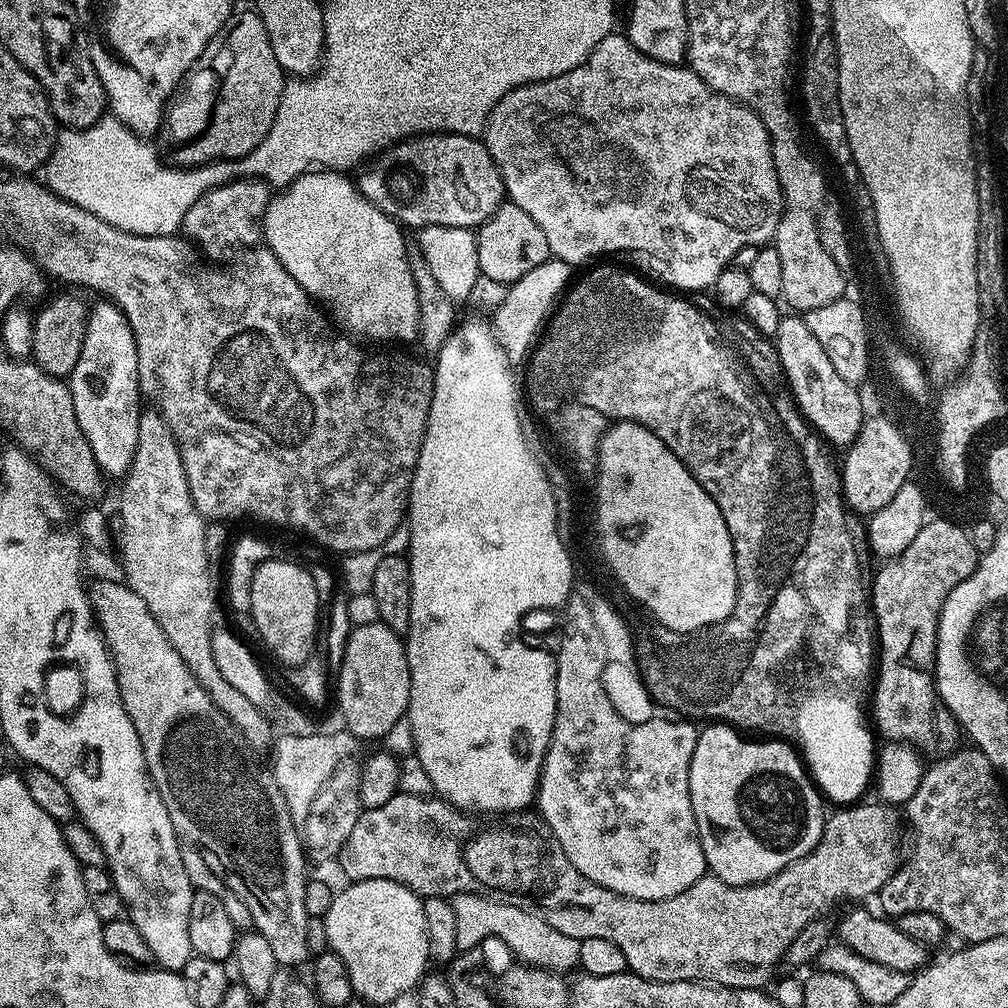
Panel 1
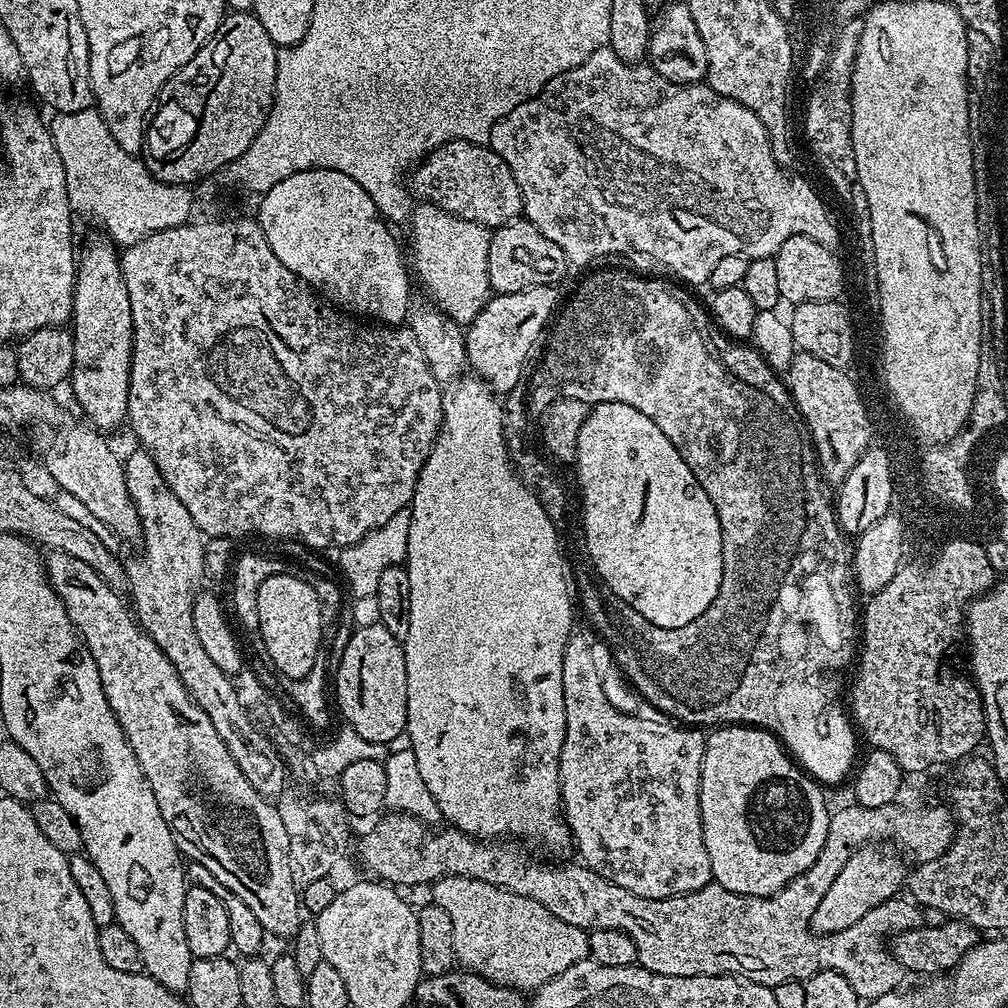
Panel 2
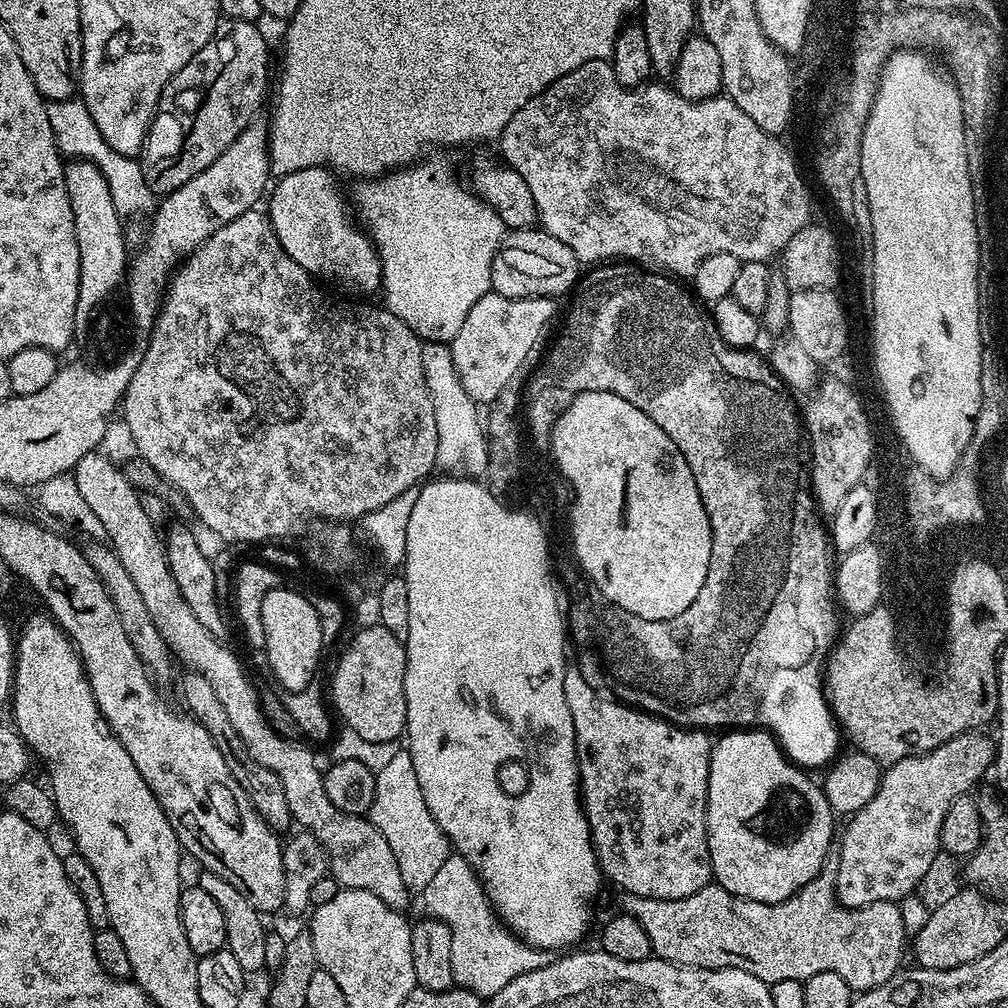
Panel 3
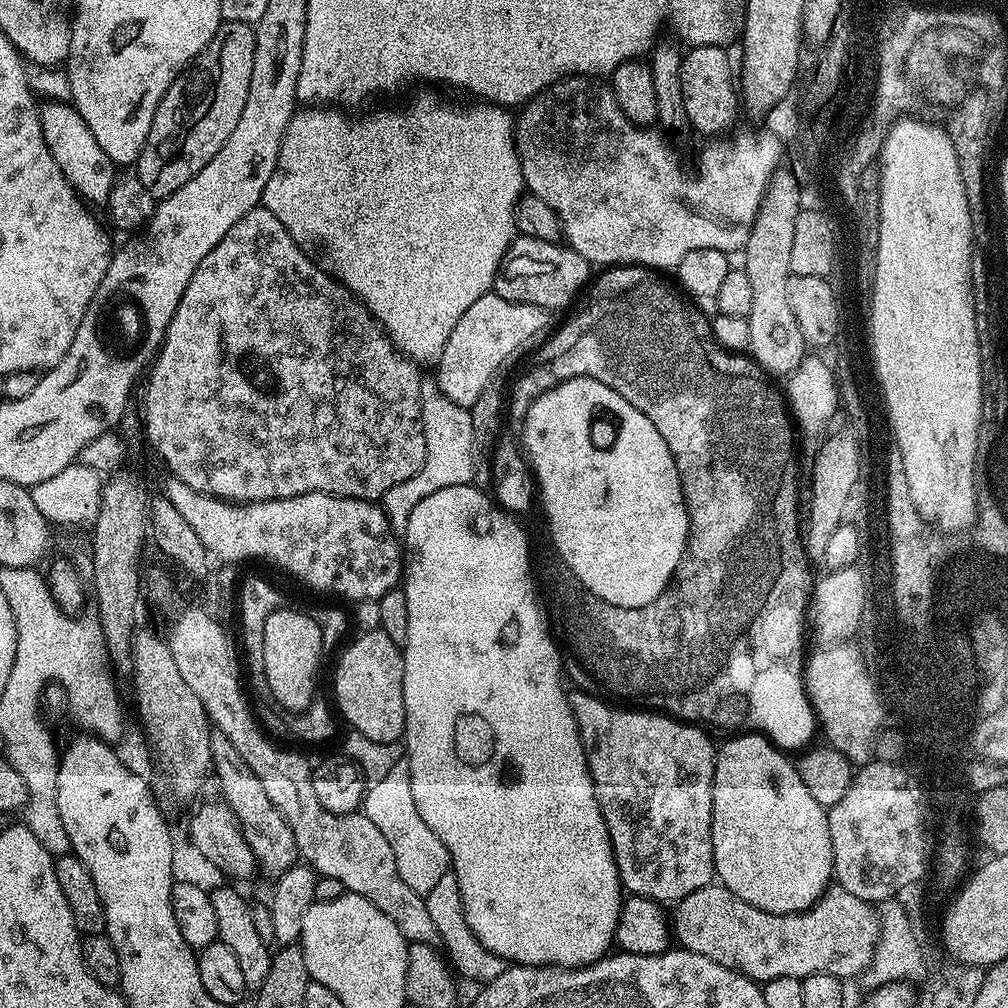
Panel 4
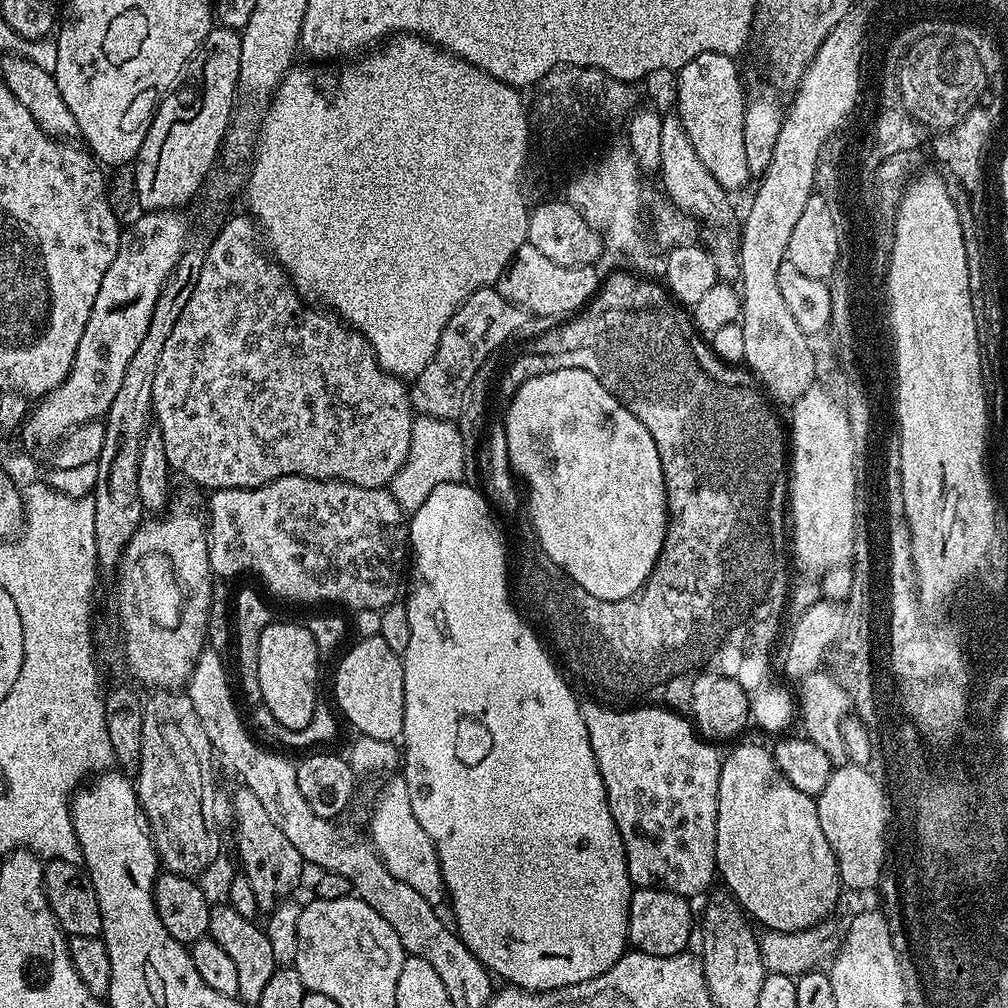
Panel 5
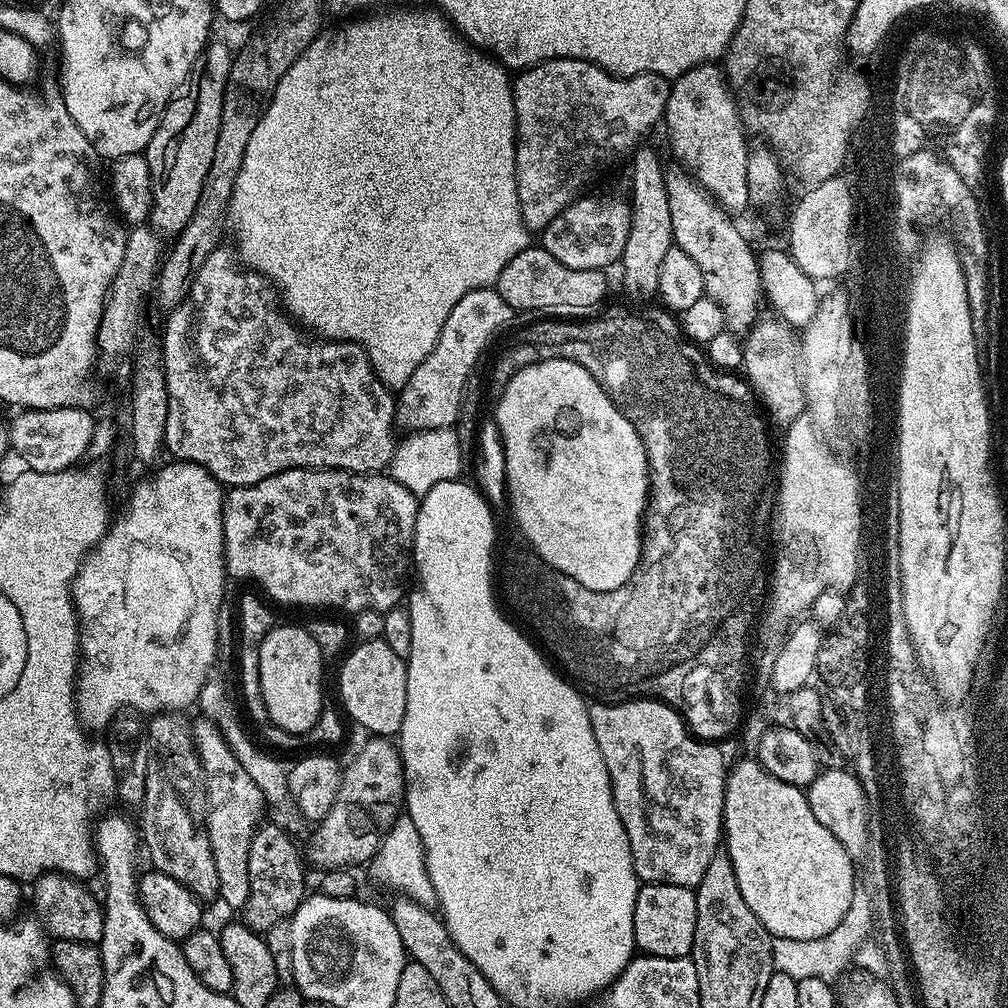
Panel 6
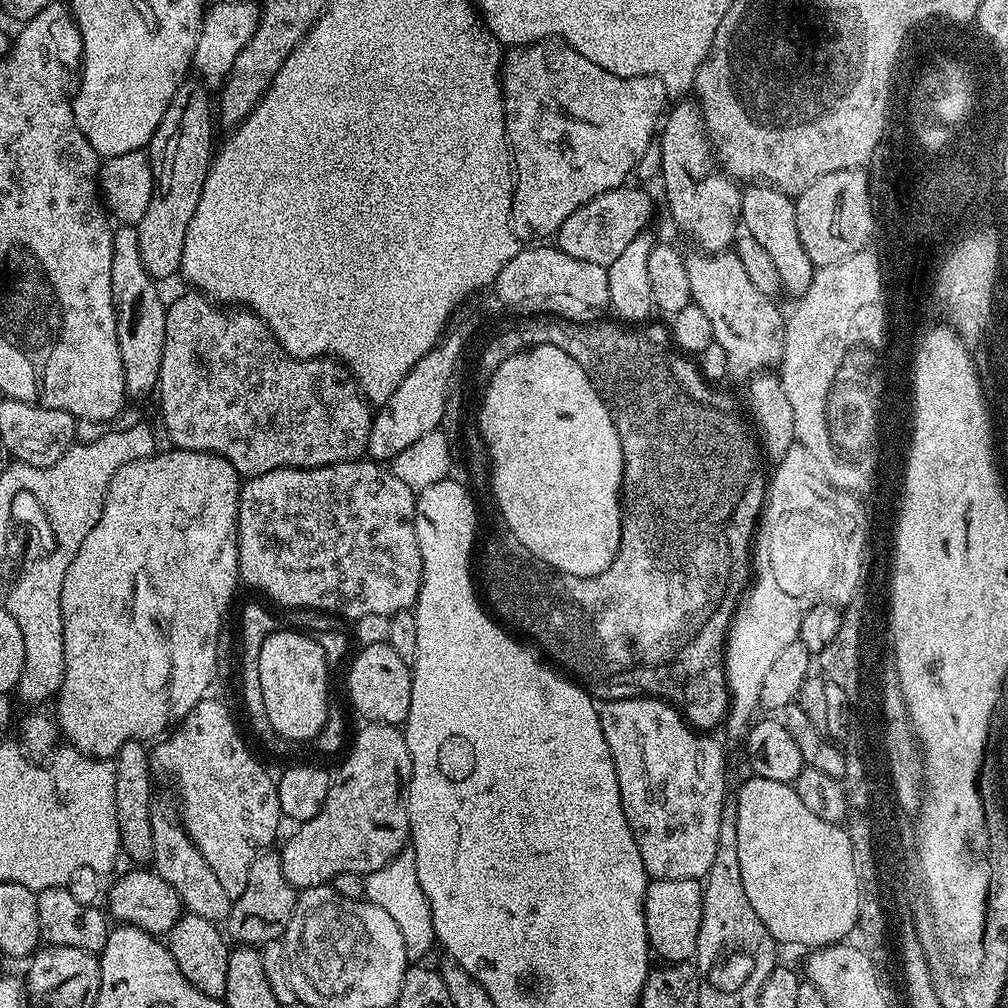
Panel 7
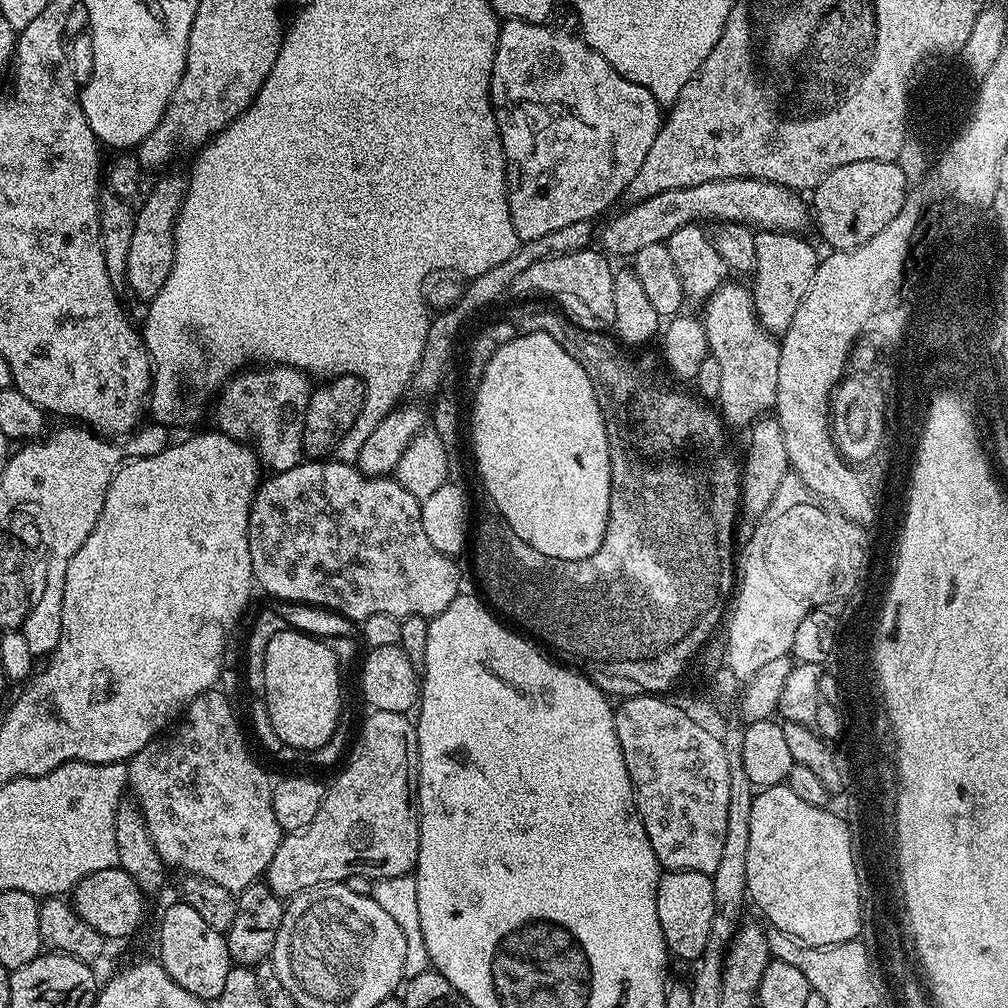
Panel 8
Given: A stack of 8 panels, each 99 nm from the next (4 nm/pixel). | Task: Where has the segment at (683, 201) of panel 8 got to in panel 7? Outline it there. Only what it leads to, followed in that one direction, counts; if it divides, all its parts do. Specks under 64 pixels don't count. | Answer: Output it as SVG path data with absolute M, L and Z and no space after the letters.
M621 186L606 194L598 194L590 202L586 202L562 226L554 237L555 247L562 249L570 258L578 258L582 262L609 265L638 238L640 232L649 227L652 220L652 200L640 188Z

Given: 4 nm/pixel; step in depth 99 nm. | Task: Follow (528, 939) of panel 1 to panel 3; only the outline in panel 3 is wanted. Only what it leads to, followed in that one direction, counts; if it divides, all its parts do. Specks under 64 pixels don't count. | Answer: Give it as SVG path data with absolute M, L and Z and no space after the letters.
M450 854L429 885L420 894L431 919L442 921L451 932L450 962L453 983L460 988L491 998L508 986L514 978L549 964L551 955L530 947L519 936L513 935L492 908L484 886L464 857Z

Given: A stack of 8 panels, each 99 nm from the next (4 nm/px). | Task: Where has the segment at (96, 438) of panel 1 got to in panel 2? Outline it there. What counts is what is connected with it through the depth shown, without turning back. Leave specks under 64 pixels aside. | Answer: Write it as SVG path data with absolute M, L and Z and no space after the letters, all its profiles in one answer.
M95 230L78 252L76 285L72 295L72 319L70 331L74 342L74 362L70 385L80 403L83 419L97 430L116 428L125 423L128 415L128 391L130 390L130 366L132 365L132 311L130 294L126 294L126 282L120 269L120 252L117 245L103 231Z

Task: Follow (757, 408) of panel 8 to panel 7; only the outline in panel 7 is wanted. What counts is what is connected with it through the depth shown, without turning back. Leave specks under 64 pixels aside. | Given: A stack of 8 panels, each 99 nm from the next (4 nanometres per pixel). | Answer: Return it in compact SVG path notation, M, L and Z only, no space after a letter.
M725 250L711 254L689 255L686 259L686 274L690 274L690 290L692 291L692 303L698 305L710 318L712 327L712 339L715 344L726 350L726 362L729 373L734 377L745 376L751 378L773 366L779 365L784 353L784 326L786 323L785 313L780 313L780 308L773 297L762 294L750 277L746 269L737 258L735 251Z

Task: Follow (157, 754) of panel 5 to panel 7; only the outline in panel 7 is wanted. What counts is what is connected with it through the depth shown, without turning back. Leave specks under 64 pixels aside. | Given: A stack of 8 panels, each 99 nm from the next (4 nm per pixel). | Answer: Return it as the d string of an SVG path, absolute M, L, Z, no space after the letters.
M157 799L152 805L150 814L150 830L154 830L154 854L151 867L164 879L174 886L174 894L178 894L181 905L187 911L198 914L198 918L206 918L213 922L227 921L232 909L233 897L226 894L222 882L218 882L218 874L210 870L210 862L202 858L196 844L188 837L188 831L178 815L175 803Z

